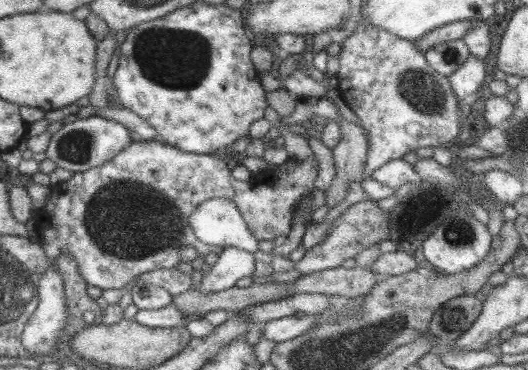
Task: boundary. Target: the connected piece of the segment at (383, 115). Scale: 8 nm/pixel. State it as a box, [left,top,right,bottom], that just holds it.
[336,19,462,182]

